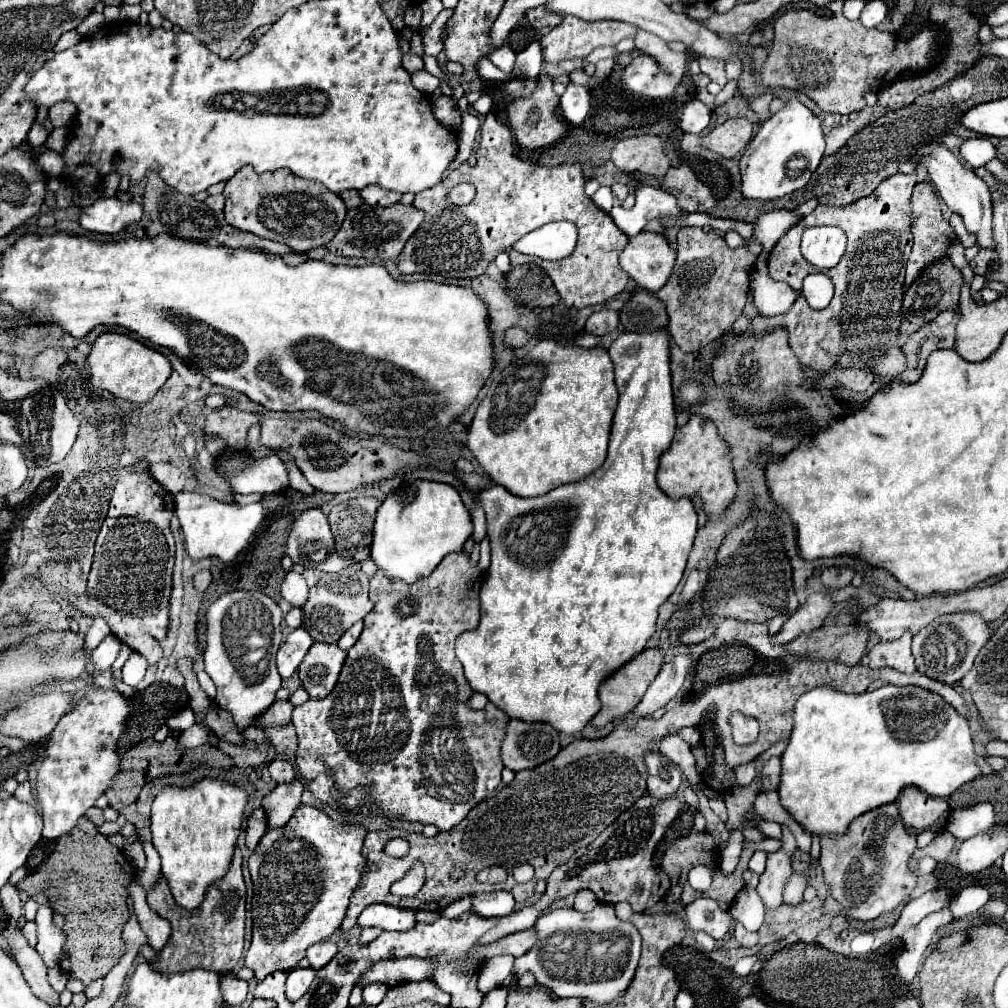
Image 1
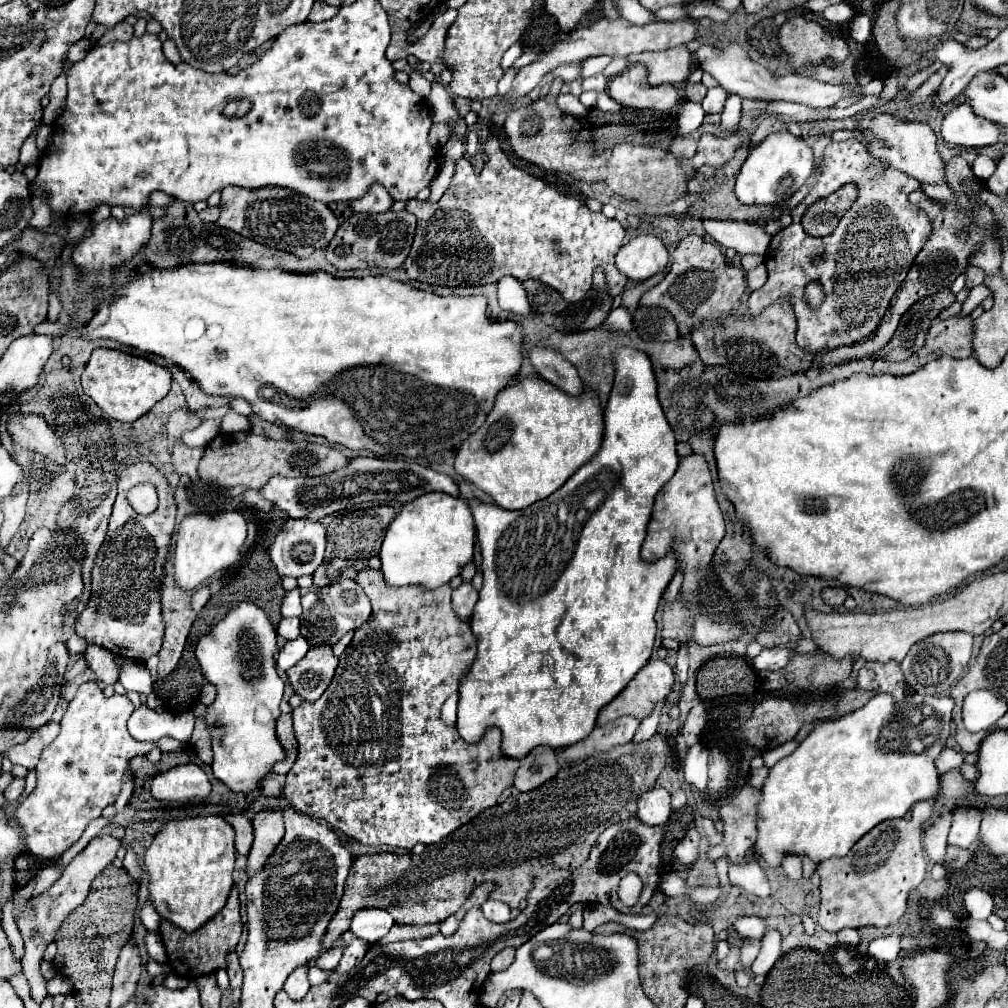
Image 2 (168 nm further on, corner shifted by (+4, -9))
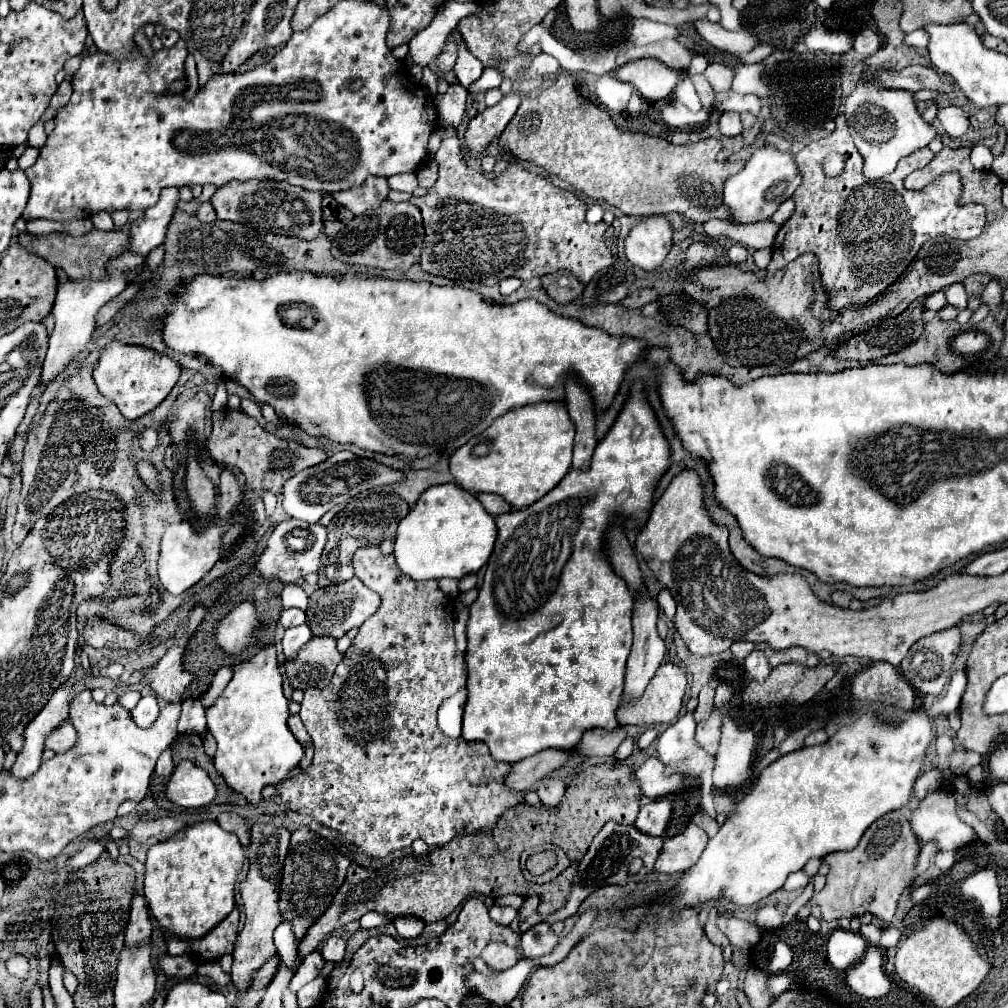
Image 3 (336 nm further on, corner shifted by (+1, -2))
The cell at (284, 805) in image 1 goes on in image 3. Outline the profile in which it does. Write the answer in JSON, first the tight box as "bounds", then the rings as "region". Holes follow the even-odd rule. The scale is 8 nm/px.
{"bounds":[231,824,289,992],"region":[[[253,824],[251,828],[251,844],[249,844],[249,872],[247,878],[239,884],[243,908],[245,908],[245,926],[237,936],[235,952],[233,952],[233,968],[231,978],[237,992],[243,992],[249,988],[253,980],[253,972],[261,968],[275,952],[273,944],[273,930],[281,924],[281,912],[279,912],[279,884],[281,884],[281,872],[283,862],[289,850],[289,830],[275,824]]]}

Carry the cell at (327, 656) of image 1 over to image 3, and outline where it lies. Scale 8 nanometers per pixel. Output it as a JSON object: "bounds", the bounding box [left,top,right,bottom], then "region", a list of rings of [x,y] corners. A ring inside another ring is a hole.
{"bounds":[285,638,343,690],"region":[[[311,638],[293,660],[285,660],[287,680],[299,690],[325,688],[341,658],[343,654],[337,650],[337,640]]]}

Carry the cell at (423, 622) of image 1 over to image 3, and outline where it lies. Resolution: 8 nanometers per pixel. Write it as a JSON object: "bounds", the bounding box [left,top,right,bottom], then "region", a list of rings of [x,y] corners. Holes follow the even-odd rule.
{"bounds":[279,546,523,858],"region":[[[379,546],[359,548],[355,552],[355,556],[353,556],[353,568],[355,568],[355,576],[367,588],[375,590],[381,596],[381,608],[369,620],[365,620],[363,626],[359,628],[359,634],[355,636],[353,644],[345,652],[343,660],[339,662],[331,684],[327,688],[323,688],[323,690],[319,690],[319,688],[305,690],[305,698],[301,702],[299,716],[301,716],[309,736],[313,738],[315,758],[313,758],[311,770],[297,770],[293,776],[289,776],[285,782],[279,784],[281,802],[293,812],[307,814],[307,816],[315,818],[319,824],[337,830],[349,844],[357,846],[359,850],[363,850],[371,858],[385,858],[393,850],[409,848],[417,838],[425,840],[429,844],[429,848],[435,850],[435,848],[451,842],[455,836],[465,836],[465,834],[473,834],[473,832],[491,832],[493,824],[497,824],[499,816],[503,816],[509,808],[513,808],[517,802],[521,802],[523,796],[517,794],[517,792],[511,792],[505,786],[503,780],[505,780],[505,774],[509,772],[511,764],[493,760],[485,742],[465,742],[463,740],[463,748],[459,748],[459,740],[453,740],[453,738],[445,736],[437,726],[437,708],[439,708],[439,704],[445,698],[453,696],[457,690],[461,690],[465,686],[465,680],[467,680],[463,654],[455,652],[455,638],[453,638],[453,622],[455,620],[453,620],[453,604],[451,604],[451,600],[437,586],[437,580],[417,582],[417,580],[411,580],[409,576],[405,576],[403,572],[399,572],[399,568],[395,566],[393,554],[383,554],[379,550]]]}

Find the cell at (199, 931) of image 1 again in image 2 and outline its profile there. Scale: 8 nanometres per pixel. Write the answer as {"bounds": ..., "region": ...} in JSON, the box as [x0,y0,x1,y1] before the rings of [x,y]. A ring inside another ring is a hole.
{"bounds":[160,887,242,979],"region":[[[232,887],[230,897],[220,913],[216,913],[210,921],[206,921],[198,931],[186,933],[172,925],[168,919],[160,921],[160,937],[164,941],[166,953],[168,953],[168,965],[172,973],[184,977],[184,979],[198,979],[202,975],[210,975],[218,969],[228,967],[228,955],[236,949],[242,933],[242,921],[240,921],[240,901],[238,901],[238,889]]]}

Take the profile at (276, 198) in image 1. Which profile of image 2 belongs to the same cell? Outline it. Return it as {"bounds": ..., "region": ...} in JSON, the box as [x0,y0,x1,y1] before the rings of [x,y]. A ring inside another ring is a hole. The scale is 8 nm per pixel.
{"bounds":[216,187,338,259],"region":[[[226,187],[222,191],[220,211],[222,213],[216,225],[254,239],[266,247],[290,251],[302,259],[312,255],[316,249],[324,249],[338,229],[338,219],[334,219],[334,213],[328,209],[328,205],[306,195],[298,195],[292,189]]]}

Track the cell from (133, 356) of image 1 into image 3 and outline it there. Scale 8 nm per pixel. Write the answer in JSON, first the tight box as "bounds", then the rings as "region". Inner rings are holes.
{"bounds":[93,342,181,420],"region":[[[111,342],[101,352],[99,362],[93,370],[93,380],[99,392],[115,402],[119,412],[129,420],[137,420],[155,410],[169,396],[179,376],[181,366],[167,354],[159,354],[143,346],[129,346],[123,342]]]}

